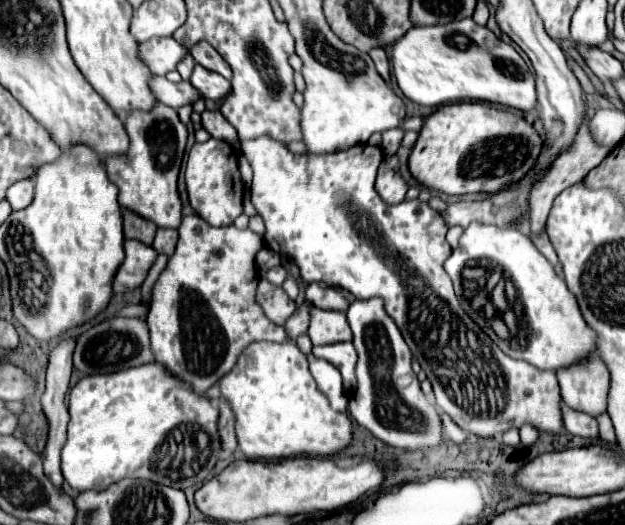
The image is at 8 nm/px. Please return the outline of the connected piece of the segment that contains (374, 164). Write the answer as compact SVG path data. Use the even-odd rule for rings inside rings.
M270 136L240 140L240 144L242 154L254 170L252 204L266 224L266 246L278 254L294 258L306 284L324 282L328 286L348 290L354 294L354 298L382 298L384 310L388 316L392 316L406 344L410 346L412 356L420 362L422 370L432 382L438 408L446 412L462 430L480 438L494 438L496 434L504 434L510 428L522 428L524 424L552 434L560 434L564 430L560 416L562 396L556 374L506 356L460 308L452 280L442 266L452 254L452 248L446 242L448 226L444 224L442 216L420 200L404 200L396 206L388 206L378 196L375 180L384 158L381 147L358 144L350 150L332 152L328 156L302 156L290 152L284 142L272 140ZM448 312L454 314L454 320L460 318L462 324L476 334L480 342L474 344L474 348L470 348L470 344L464 344L464 348L460 344L450 344L446 338L446 334L450 334Z

